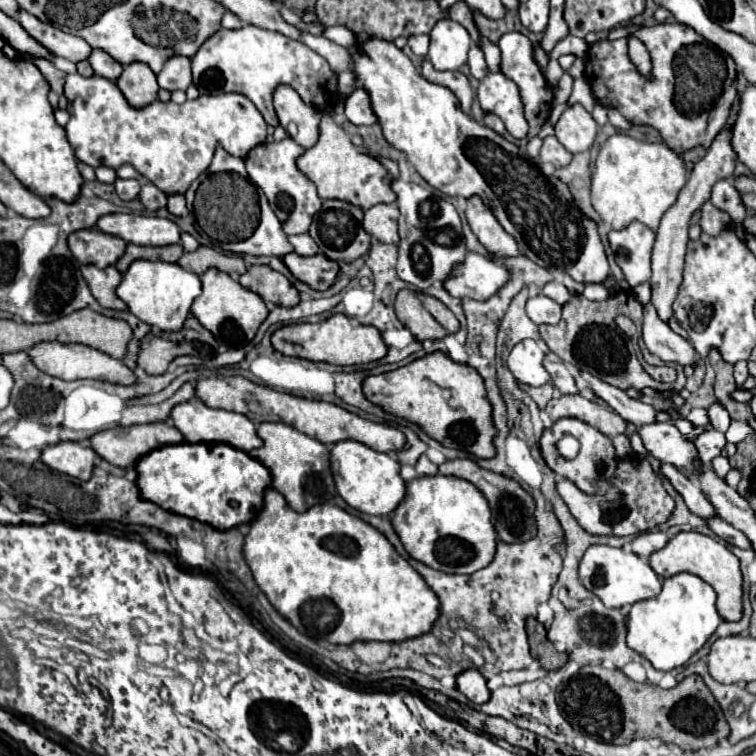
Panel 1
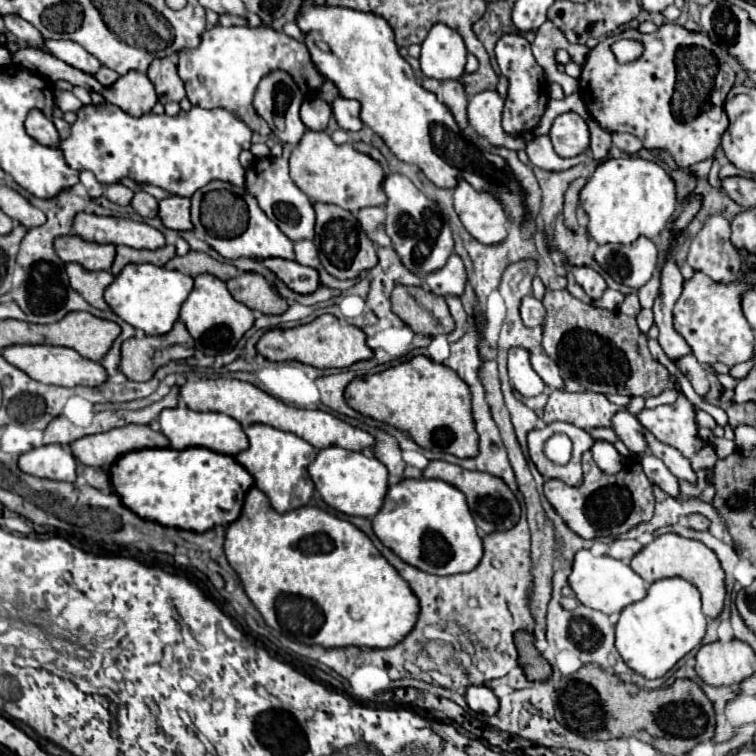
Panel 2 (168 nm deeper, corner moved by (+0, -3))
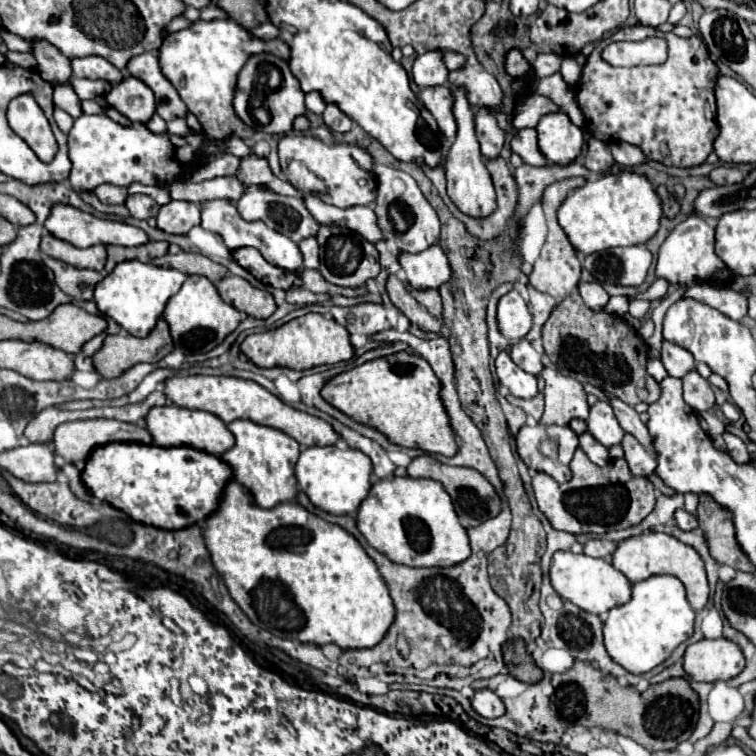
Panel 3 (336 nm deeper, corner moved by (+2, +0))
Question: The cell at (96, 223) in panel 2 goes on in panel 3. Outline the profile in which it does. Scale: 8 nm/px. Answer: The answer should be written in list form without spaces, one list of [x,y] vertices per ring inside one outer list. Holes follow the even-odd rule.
[[[53,205],[53,211],[49,213],[49,219],[45,219],[45,229],[57,237],[63,239],[75,247],[91,247],[91,245],[123,245],[123,247],[137,247],[141,243],[147,243],[147,235],[133,225],[127,225],[123,221],[113,221],[113,219],[99,219],[95,215],[83,213],[75,207],[69,205]]]

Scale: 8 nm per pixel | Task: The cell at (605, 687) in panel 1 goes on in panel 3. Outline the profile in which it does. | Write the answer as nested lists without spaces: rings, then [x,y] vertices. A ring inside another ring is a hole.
[[[575,661],[569,671],[555,673],[551,677],[551,685],[555,687],[551,699],[563,721],[569,725],[617,731],[649,751],[669,751],[689,739],[699,715],[699,697],[685,679],[667,679],[663,683],[649,685],[647,691],[639,693],[635,687],[621,687],[615,681],[607,681],[607,677],[589,663]]]

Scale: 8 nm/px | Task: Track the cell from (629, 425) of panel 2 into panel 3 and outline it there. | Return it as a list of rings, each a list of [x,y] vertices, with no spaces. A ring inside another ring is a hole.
[[[597,401],[589,409],[589,419],[585,419],[585,423],[587,423],[587,431],[605,447],[619,445],[625,435],[617,417],[613,415],[613,409],[605,401]]]

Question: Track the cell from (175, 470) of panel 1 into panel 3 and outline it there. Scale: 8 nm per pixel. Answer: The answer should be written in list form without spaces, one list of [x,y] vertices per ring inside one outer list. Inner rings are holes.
[[[107,443],[95,447],[81,473],[81,481],[93,497],[127,513],[137,523],[159,529],[181,529],[205,521],[217,509],[223,487],[231,481],[231,477],[229,465],[211,453],[197,451],[193,447],[157,447],[141,443]]]

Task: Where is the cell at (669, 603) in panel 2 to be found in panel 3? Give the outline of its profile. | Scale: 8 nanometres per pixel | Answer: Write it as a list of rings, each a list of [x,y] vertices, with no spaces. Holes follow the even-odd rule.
[[[651,575],[645,581],[633,583],[629,603],[623,603],[609,611],[609,617],[603,623],[605,649],[607,649],[609,657],[615,663],[619,663],[623,669],[627,669],[629,673],[647,673],[653,667],[657,667],[659,663],[663,663],[679,643],[683,643],[685,639],[689,639],[693,635],[693,621],[695,621],[695,611],[691,609],[689,601],[687,601],[683,583],[673,575]]]

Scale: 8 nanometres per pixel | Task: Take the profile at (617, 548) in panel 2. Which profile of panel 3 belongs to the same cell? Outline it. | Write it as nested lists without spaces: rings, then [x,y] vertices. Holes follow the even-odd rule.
[[[589,539],[583,543],[583,553],[589,557],[597,557],[597,559],[605,559],[611,561],[611,555],[615,551],[615,543],[611,541],[603,541],[603,539]]]

